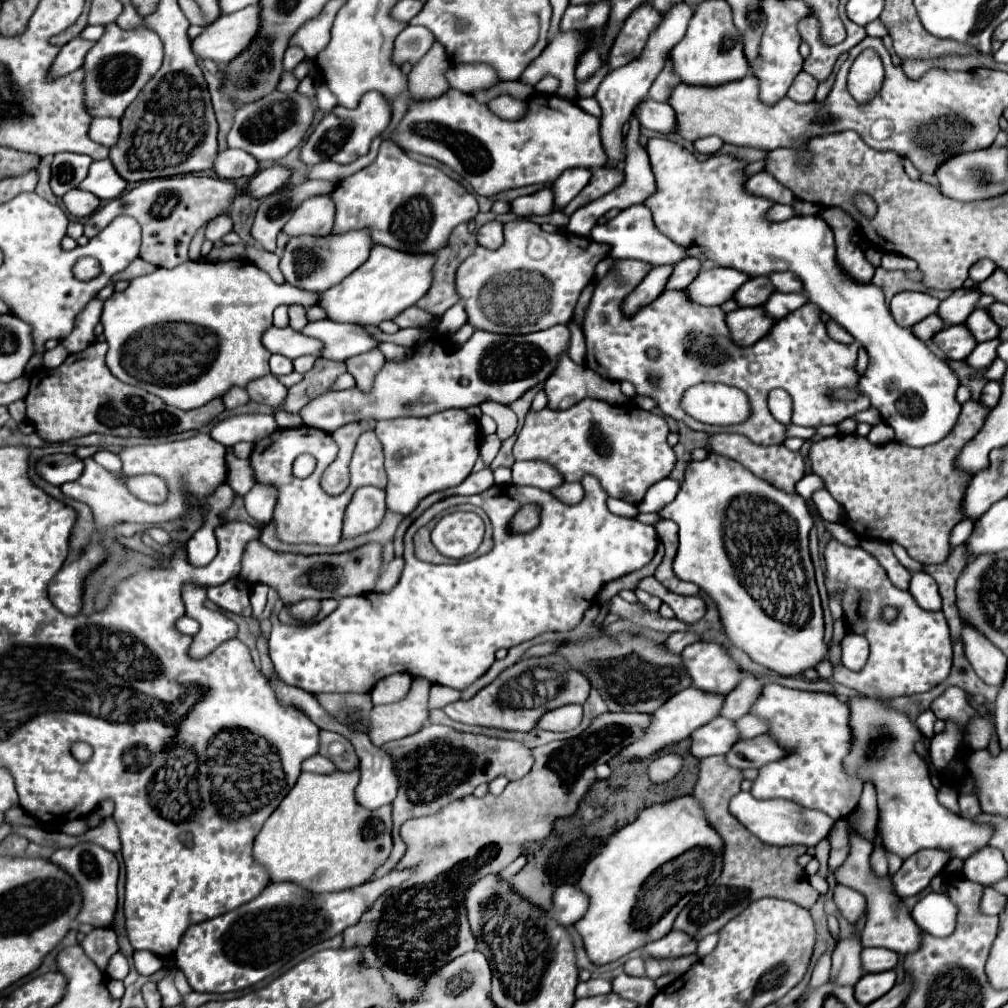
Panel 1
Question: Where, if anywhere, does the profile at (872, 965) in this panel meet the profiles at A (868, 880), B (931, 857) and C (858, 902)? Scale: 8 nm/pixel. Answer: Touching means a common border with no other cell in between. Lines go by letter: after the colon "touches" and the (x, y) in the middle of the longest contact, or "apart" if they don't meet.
A: touches (883, 947)
B: apart
C: apart

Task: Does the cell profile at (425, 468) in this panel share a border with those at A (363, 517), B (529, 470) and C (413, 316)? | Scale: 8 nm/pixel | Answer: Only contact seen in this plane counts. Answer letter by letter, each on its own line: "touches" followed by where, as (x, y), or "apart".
A: touches (385, 499)
B: apart
C: apart

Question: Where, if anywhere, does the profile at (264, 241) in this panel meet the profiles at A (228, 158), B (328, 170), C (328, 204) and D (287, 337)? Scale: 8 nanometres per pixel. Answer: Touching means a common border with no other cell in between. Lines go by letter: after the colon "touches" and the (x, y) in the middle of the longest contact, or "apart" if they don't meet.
A: apart
B: touches (323, 179)
C: touches (301, 202)
D: apart

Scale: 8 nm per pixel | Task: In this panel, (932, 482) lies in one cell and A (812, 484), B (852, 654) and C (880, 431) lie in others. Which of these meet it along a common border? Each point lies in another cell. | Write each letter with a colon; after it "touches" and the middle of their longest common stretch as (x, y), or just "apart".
A: touches (821, 478)
B: apart
C: touches (878, 444)

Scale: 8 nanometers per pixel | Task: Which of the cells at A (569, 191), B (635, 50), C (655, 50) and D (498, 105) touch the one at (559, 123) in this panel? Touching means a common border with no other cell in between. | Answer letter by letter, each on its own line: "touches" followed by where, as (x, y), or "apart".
A: touches (570, 169)
B: apart
C: touches (602, 142)
D: touches (505, 118)

